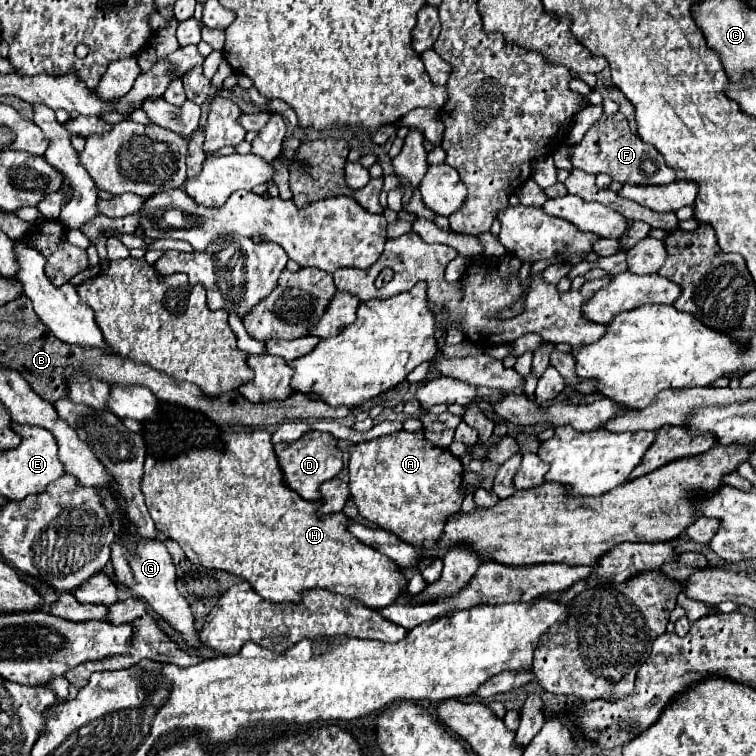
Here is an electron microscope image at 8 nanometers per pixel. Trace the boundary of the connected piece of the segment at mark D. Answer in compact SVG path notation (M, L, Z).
M308 431L302 435L302 439L294 443L278 443L274 445L278 463L282 467L284 479L292 491L296 491L300 497L308 501L318 501L320 495L320 485L328 479L334 479L344 463L342 463L342 451L338 449L338 439L332 433L322 433L322 431Z

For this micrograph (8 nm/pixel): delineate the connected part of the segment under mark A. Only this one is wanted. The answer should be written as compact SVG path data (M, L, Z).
M396 431L350 449L350 493L358 511L420 551L430 551L444 535L446 521L462 505L462 463L448 449L426 441L424 431Z

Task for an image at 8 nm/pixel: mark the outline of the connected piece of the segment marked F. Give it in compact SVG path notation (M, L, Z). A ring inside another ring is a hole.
M602 117L576 145L572 155L572 165L592 175L610 175L612 181L632 183L632 185L668 185L676 181L676 171L666 165L664 157L656 147L644 143L636 133L630 131L628 121L622 117Z

